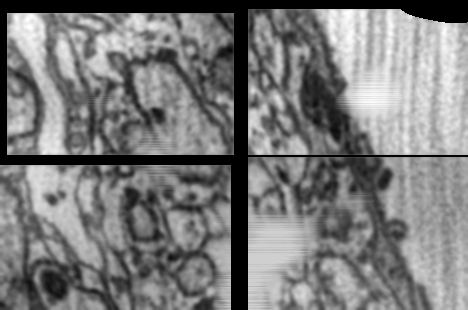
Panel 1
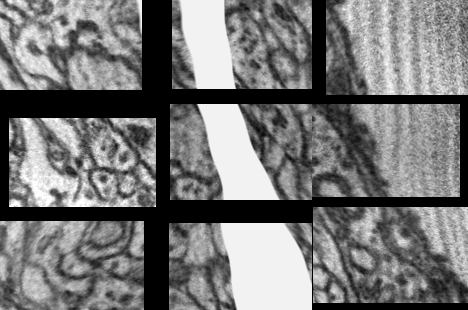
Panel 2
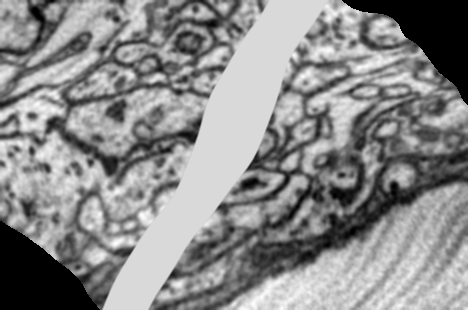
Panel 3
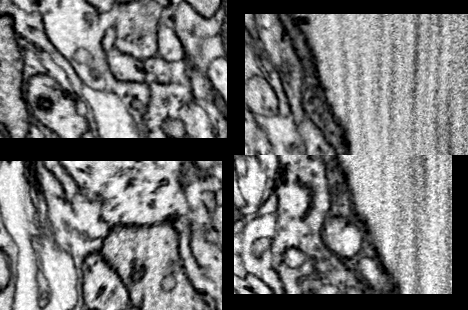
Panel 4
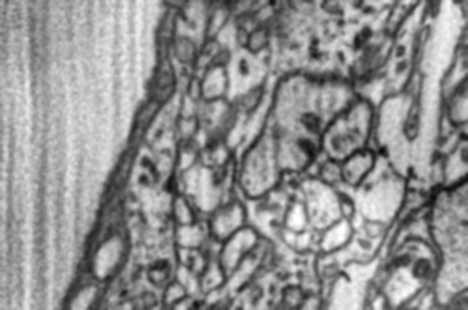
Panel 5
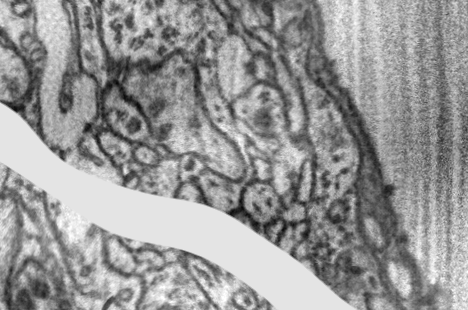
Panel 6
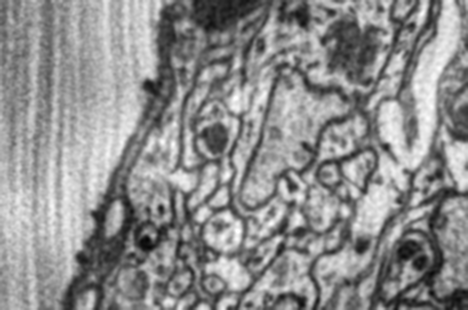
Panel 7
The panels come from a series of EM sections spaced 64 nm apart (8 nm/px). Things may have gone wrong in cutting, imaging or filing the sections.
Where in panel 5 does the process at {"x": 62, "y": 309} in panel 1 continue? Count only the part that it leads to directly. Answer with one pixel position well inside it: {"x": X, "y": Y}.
{"x": 417, "y": 260}

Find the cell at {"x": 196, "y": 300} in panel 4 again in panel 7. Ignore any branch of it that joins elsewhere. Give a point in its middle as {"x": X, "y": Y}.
{"x": 291, "y": 129}

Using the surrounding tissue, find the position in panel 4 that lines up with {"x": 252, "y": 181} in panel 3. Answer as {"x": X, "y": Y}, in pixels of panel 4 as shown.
{"x": 258, "y": 154}

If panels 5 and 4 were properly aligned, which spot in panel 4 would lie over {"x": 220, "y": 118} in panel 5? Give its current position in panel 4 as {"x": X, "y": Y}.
{"x": 259, "y": 134}

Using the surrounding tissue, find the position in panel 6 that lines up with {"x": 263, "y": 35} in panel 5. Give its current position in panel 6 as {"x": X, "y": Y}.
{"x": 216, "y": 17}

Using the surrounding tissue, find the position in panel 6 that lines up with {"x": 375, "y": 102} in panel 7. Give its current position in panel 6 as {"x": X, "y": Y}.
{"x": 100, "y": 81}

